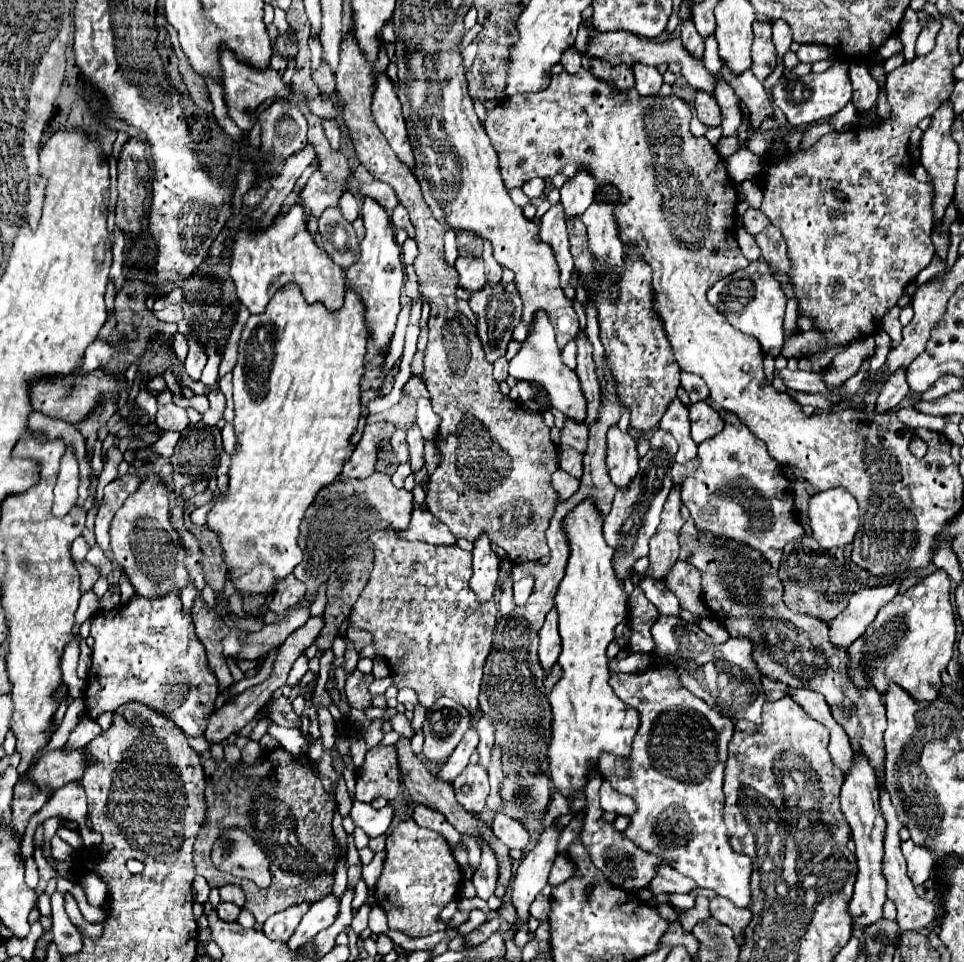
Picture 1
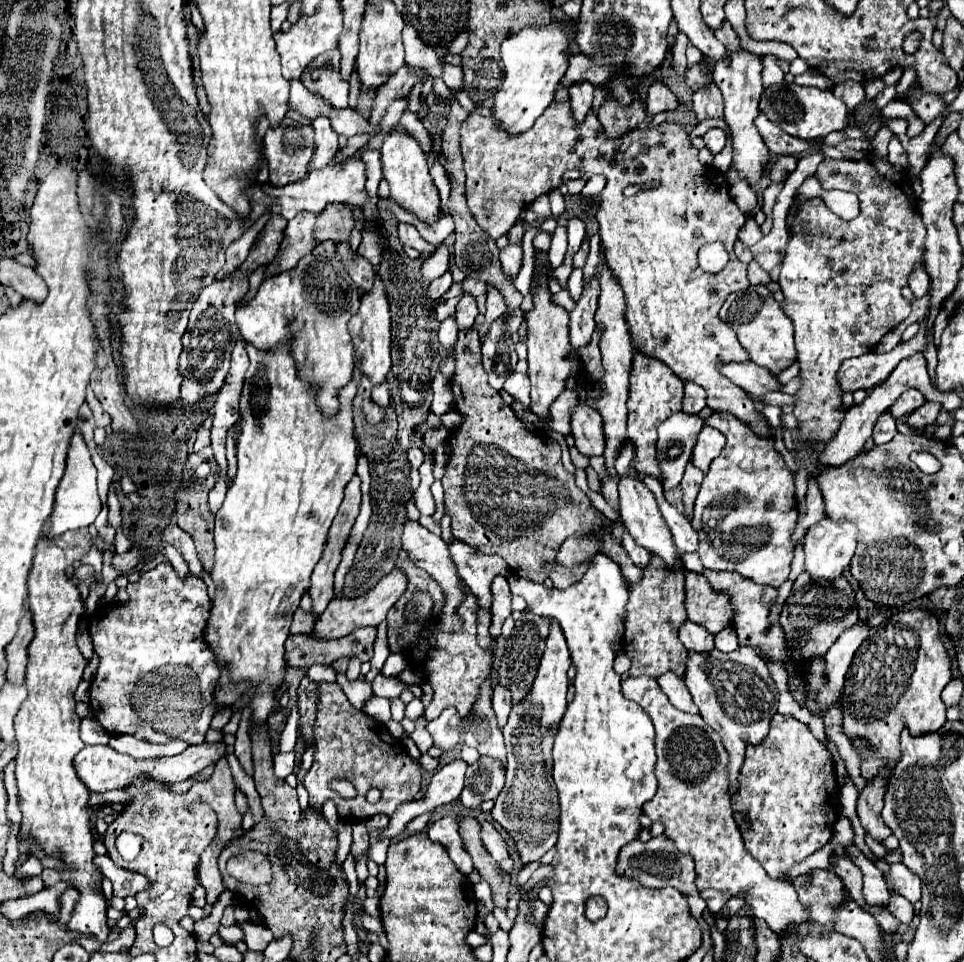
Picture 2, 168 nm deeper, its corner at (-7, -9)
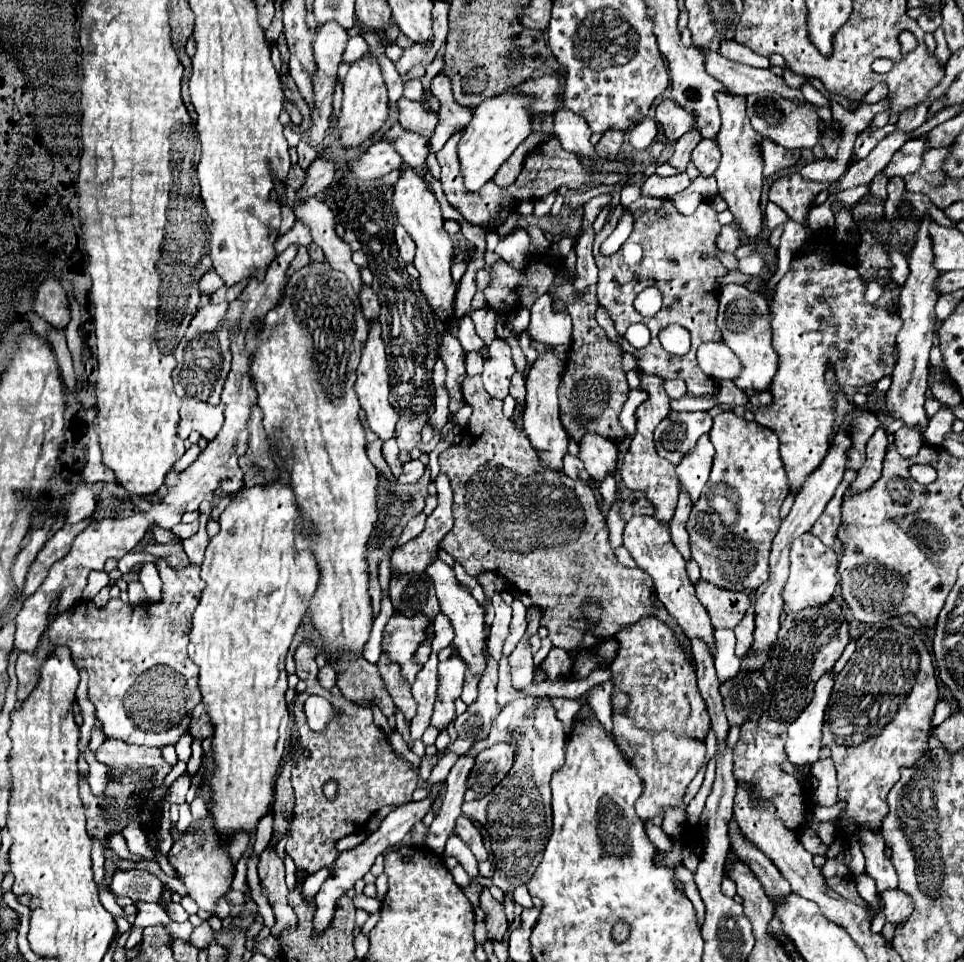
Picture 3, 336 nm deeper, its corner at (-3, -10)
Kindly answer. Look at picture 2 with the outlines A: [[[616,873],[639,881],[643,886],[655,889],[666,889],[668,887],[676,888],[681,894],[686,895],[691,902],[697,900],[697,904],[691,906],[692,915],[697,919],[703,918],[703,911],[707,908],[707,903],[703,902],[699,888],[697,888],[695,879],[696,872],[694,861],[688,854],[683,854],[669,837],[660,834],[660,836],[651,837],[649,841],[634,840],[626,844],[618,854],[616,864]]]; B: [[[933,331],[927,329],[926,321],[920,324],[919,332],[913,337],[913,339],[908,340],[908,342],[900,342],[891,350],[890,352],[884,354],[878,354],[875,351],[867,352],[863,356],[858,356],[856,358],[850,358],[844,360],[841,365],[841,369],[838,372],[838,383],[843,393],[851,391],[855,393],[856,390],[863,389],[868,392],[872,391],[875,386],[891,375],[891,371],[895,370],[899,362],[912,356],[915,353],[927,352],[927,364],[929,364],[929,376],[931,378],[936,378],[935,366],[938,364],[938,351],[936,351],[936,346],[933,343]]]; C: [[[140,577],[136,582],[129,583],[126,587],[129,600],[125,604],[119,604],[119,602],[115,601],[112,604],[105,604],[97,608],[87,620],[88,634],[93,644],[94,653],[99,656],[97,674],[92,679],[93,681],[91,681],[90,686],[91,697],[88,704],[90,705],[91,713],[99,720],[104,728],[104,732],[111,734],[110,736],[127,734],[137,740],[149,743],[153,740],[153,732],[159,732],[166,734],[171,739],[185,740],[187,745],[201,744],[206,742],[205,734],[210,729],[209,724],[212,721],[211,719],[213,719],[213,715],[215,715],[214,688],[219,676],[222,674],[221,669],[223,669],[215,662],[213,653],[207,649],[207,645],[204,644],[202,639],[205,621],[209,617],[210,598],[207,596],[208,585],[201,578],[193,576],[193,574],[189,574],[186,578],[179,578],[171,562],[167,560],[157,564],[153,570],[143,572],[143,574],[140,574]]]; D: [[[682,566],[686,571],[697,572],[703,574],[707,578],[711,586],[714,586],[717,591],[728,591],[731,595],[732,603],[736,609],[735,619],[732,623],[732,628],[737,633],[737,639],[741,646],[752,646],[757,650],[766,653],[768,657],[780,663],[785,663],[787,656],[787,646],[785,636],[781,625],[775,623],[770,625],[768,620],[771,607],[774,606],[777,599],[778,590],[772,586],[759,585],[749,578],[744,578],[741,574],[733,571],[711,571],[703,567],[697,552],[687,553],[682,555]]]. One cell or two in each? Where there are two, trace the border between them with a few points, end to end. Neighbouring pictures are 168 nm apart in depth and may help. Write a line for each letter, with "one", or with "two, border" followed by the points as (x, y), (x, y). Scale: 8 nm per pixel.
A: one
B: one
C: one
D: one

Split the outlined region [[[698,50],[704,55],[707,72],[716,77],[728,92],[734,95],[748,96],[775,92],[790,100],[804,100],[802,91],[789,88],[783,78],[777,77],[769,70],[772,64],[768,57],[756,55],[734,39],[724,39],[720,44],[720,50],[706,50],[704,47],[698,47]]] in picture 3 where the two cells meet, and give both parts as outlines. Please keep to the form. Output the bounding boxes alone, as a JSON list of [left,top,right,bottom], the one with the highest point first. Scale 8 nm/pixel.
[[720,39,772,69],[698,47,804,101]]

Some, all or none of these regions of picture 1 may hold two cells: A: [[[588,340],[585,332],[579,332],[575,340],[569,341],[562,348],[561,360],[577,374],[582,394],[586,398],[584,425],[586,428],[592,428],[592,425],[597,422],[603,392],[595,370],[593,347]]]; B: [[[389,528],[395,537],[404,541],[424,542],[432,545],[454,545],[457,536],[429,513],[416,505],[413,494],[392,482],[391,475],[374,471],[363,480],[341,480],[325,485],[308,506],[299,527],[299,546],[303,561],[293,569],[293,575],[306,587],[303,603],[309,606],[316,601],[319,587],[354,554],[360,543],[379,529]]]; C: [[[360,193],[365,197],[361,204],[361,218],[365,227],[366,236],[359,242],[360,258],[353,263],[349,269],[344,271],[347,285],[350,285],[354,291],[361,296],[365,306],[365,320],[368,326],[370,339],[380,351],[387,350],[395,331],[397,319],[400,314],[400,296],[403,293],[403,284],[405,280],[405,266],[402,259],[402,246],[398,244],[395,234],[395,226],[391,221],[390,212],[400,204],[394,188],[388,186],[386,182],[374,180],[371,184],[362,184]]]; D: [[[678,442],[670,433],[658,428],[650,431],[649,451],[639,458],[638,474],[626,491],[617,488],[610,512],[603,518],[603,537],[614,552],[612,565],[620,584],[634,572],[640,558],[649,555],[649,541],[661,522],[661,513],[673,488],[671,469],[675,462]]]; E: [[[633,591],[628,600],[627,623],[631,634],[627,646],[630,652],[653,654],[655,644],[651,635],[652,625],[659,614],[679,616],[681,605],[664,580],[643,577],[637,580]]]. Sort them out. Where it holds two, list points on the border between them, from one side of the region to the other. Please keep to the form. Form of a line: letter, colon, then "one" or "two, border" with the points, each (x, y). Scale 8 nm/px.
A: two, border (575, 340), (576, 355), (575, 369)
B: two, border (415, 504), (411, 510), (408, 525), (405, 528), (392, 527), (390, 529)
C: two, border (365, 197), (370, 196), (375, 199), (389, 213)
D: one
E: two, border (636, 584), (648, 599), (659, 613)

